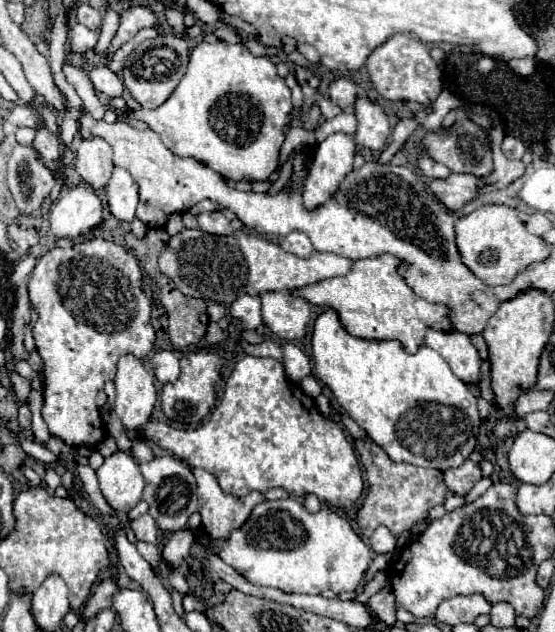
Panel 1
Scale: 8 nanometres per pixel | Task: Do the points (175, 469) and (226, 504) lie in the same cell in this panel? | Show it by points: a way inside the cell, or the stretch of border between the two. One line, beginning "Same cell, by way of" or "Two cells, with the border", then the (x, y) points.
Two cells, with the border (190, 467), (191, 472), (193, 473), (193, 476), (196, 480), (195, 496)

